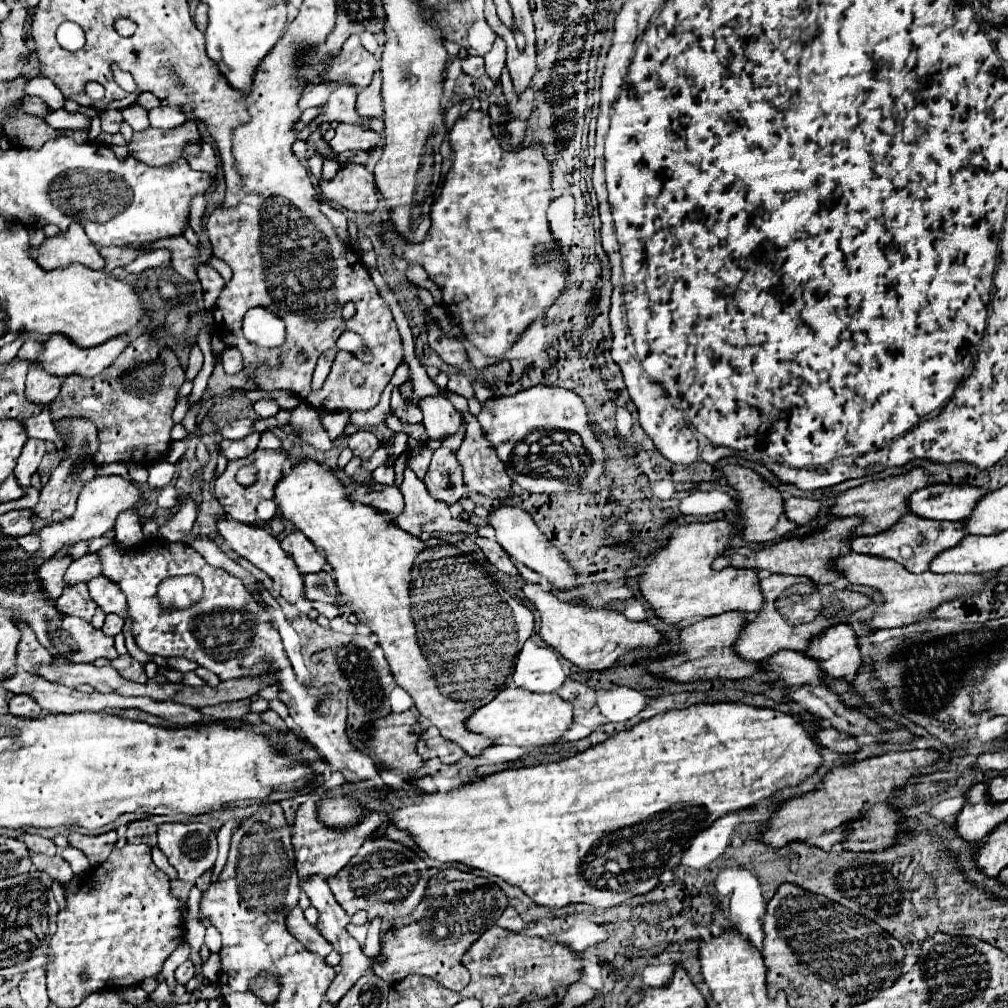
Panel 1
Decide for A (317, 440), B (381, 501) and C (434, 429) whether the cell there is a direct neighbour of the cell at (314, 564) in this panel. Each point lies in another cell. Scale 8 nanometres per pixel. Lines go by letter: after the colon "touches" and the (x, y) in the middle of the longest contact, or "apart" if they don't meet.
A: apart
B: apart
C: apart

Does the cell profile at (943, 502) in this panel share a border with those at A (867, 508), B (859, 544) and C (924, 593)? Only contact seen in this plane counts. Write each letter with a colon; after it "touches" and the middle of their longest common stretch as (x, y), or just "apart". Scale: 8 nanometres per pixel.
A: touches (911, 494)
B: touches (933, 518)
C: apart

